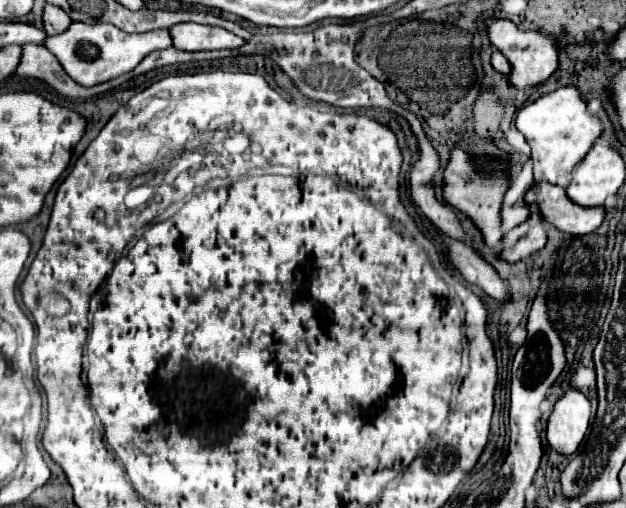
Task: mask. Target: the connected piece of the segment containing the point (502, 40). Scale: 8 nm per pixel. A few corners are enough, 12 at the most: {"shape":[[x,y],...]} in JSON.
{"shape":[[483,18],[491,44],[511,64],[513,88],[537,86],[557,70],[557,40]]}

